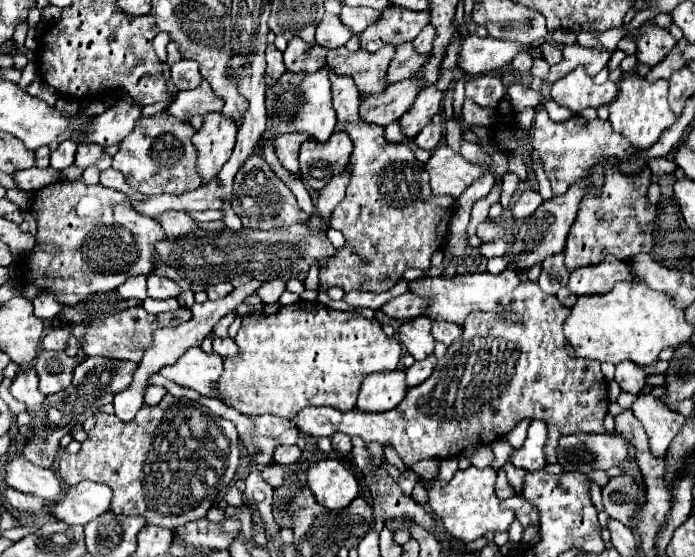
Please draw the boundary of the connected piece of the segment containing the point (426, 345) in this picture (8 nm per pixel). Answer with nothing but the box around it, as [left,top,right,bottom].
[399,315,435,361]

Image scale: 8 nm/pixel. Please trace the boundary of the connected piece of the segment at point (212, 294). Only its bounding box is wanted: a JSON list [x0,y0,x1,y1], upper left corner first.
[207,281,233,301]

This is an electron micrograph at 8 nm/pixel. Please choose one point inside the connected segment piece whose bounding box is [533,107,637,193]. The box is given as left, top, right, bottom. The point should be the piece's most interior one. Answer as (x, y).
(569, 149)

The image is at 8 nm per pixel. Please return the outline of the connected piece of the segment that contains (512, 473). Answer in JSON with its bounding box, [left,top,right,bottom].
[499,461,527,491]

